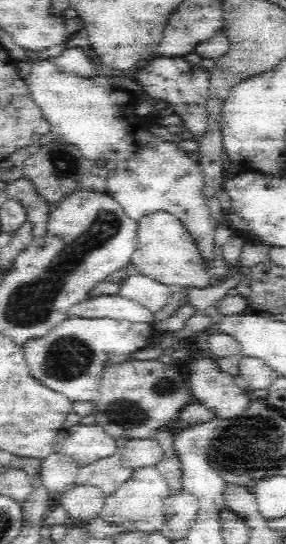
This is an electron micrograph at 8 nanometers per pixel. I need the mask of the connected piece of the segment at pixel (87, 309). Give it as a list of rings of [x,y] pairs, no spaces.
[[[99,296],[89,302],[81,302],[81,305],[69,313],[73,316],[85,318],[115,318],[125,319],[129,322],[151,322],[153,312],[137,302],[128,300],[123,296]]]

